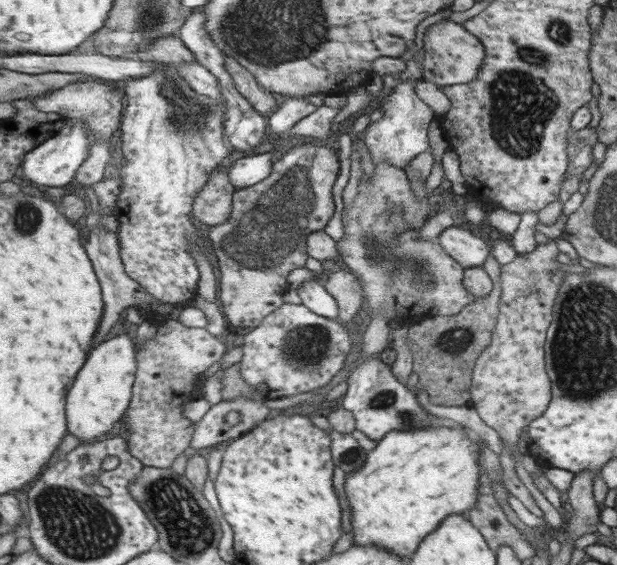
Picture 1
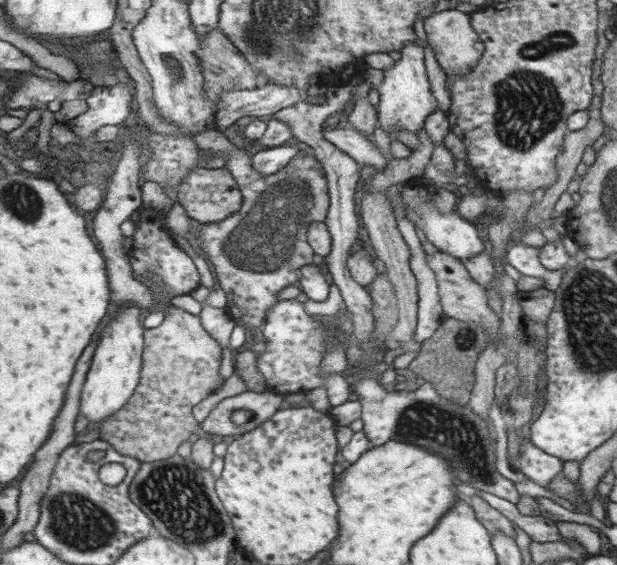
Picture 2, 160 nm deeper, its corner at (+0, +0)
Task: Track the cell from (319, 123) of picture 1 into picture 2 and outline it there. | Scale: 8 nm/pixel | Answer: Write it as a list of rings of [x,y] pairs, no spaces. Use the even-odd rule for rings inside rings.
[[[351,127],[349,129],[333,129],[323,132],[323,136],[347,153],[358,165],[369,164],[376,170],[382,171],[387,160],[379,152],[372,135],[357,132]]]

